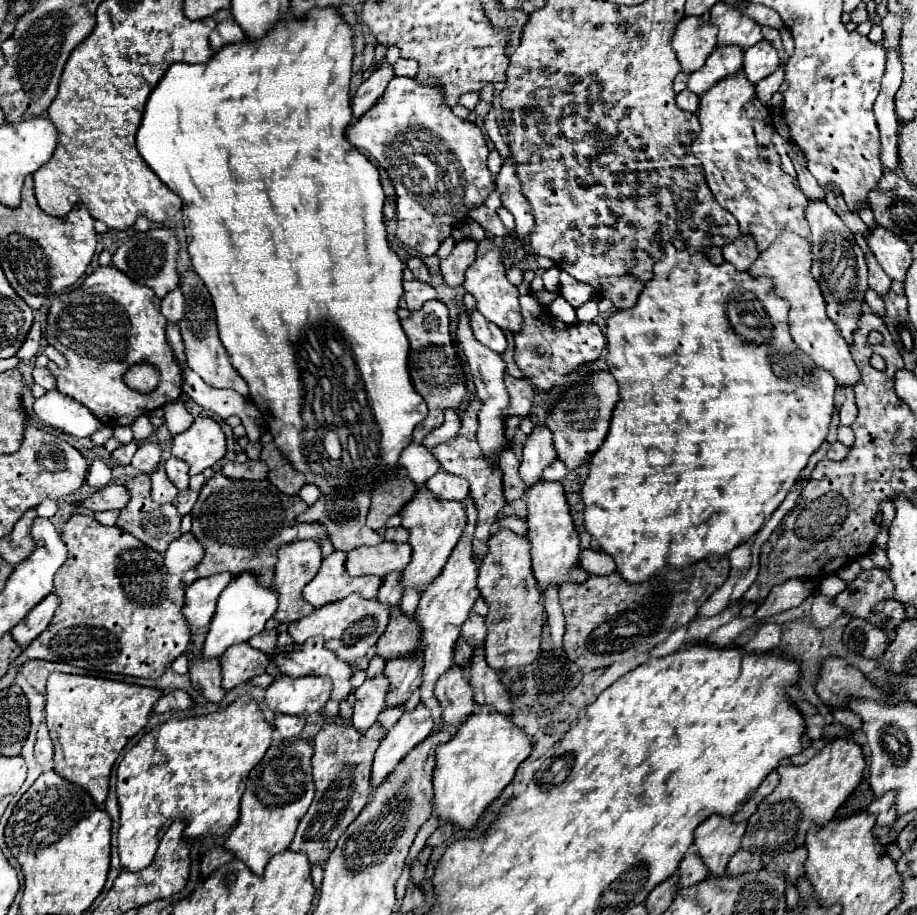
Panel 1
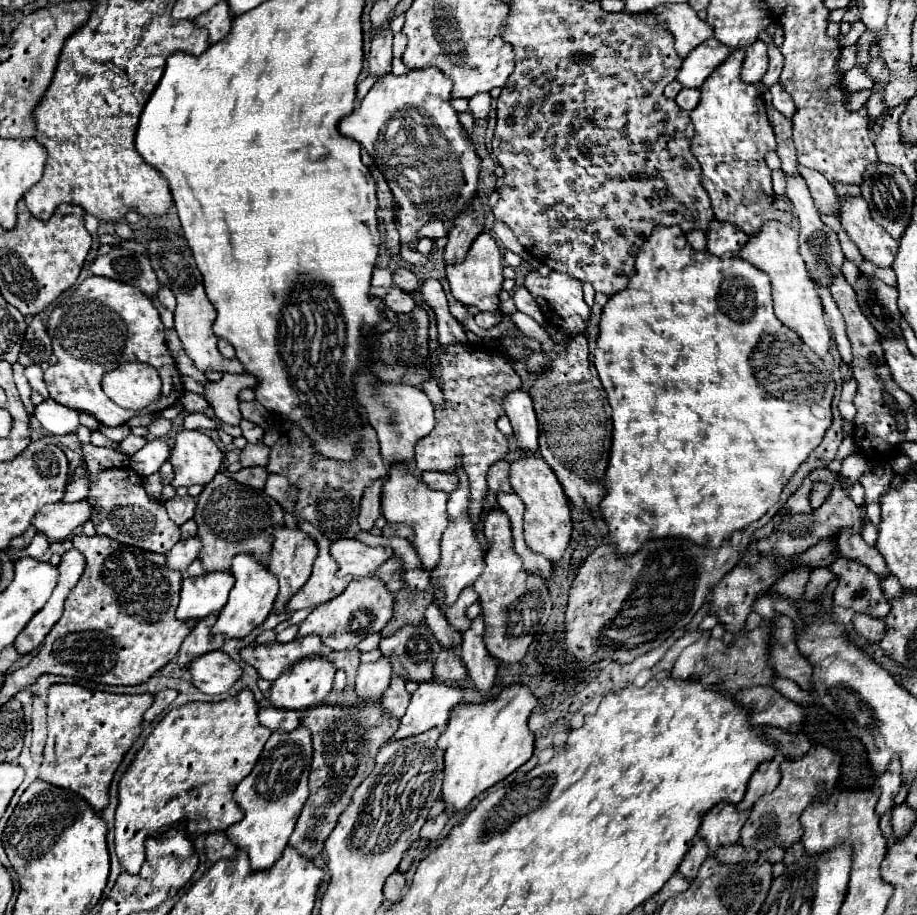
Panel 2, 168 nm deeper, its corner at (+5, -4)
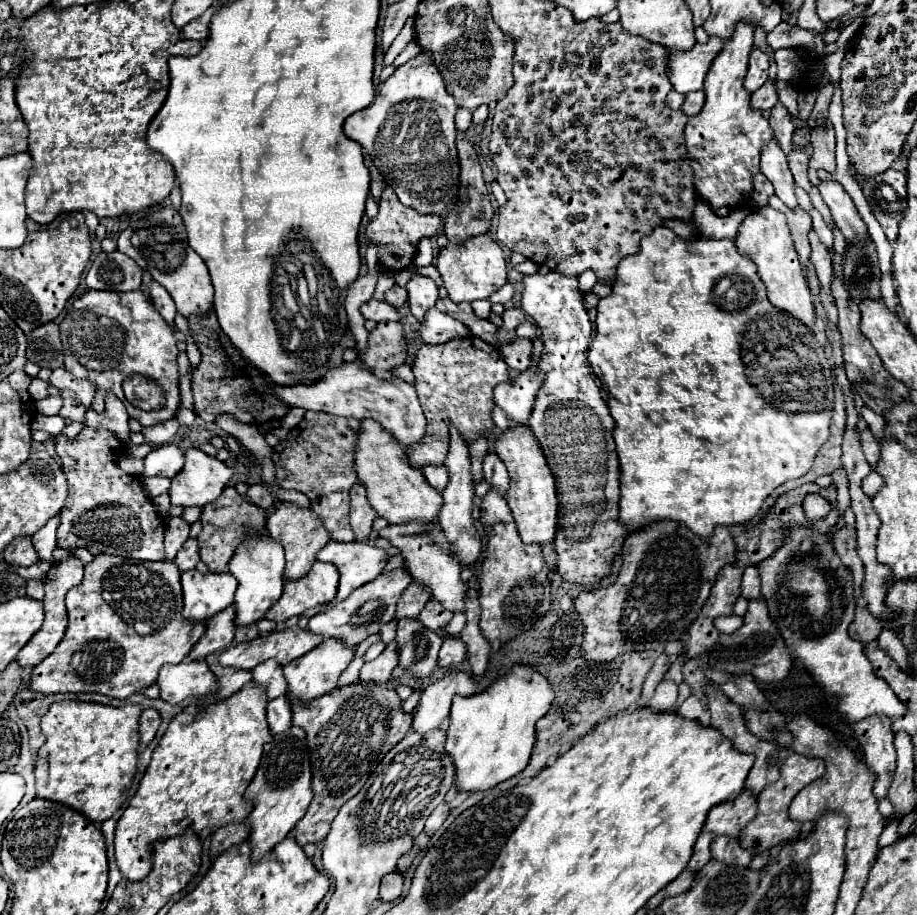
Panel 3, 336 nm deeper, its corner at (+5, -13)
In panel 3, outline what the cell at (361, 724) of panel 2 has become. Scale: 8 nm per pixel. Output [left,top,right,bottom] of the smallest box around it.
[291,684,411,846]

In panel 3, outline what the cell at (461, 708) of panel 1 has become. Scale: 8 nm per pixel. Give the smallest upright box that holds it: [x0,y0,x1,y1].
[439,638,465,670]

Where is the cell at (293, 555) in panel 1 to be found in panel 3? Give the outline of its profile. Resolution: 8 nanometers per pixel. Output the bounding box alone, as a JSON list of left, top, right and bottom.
[267,502,329,580]

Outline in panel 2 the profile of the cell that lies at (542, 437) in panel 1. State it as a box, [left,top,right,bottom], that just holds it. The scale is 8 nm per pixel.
[503,389,539,453]

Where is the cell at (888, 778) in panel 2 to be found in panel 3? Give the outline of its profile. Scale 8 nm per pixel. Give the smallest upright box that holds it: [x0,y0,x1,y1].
[851,714,895,800]

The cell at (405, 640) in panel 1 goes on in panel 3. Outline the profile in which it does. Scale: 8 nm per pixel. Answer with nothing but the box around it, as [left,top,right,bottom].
[395,586,429,618]

